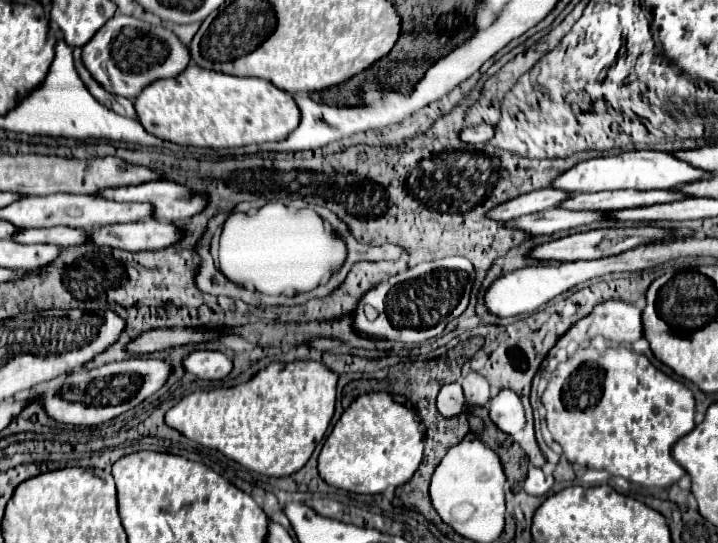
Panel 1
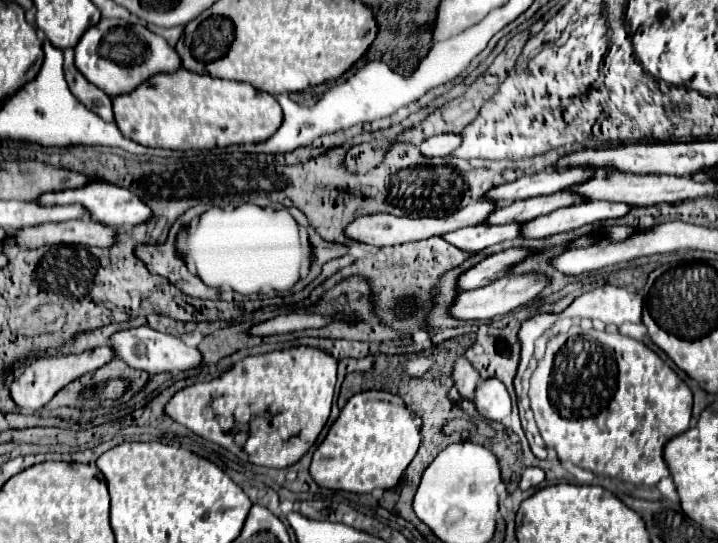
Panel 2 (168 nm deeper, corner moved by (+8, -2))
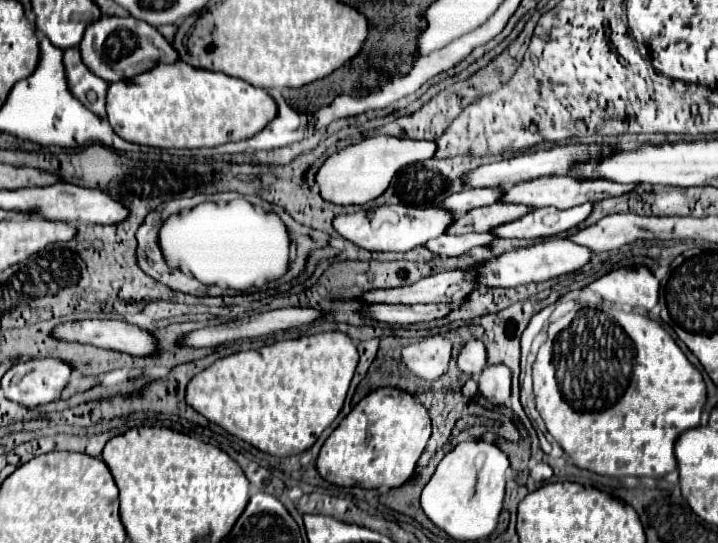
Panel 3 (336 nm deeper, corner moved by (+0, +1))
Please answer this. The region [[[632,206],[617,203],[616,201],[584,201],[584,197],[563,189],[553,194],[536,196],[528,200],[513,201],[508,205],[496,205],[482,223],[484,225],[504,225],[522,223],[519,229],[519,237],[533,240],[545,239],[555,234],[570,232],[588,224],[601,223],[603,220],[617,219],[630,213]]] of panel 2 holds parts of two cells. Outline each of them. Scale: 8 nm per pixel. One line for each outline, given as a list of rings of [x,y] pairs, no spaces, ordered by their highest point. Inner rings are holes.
[[[563,189],[553,194],[536,196],[528,200],[513,201],[513,203],[508,205],[496,205],[493,212],[482,223],[484,225],[525,223],[559,208],[580,203],[584,203],[584,197]]]
[[[584,201],[584,203],[559,208],[549,214],[522,223],[519,237],[533,240],[545,239],[588,224],[601,223],[603,220],[611,220],[611,218],[621,218],[630,213],[631,209],[632,206],[616,201]]]

